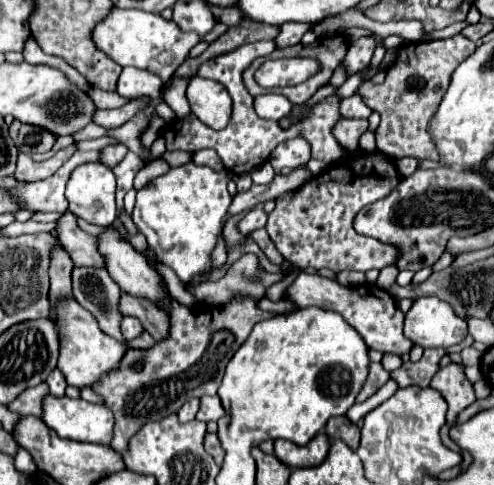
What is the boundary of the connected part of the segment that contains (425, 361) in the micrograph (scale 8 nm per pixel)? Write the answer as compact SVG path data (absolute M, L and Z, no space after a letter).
M426 349L422 359L412 363L402 363L402 367L390 371L390 377L400 385L400 387L408 387L408 385L420 385L420 387L428 387L432 375L438 369L438 361L444 357L444 349Z

